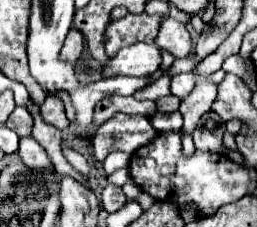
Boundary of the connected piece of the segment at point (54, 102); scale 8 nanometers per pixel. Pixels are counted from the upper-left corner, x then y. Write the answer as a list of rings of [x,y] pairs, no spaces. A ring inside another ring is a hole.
[[[55,96],[45,98],[45,102],[41,104],[41,116],[43,116],[43,120],[47,120],[51,126],[55,126],[59,130],[69,128],[69,120],[65,116],[65,106]]]

